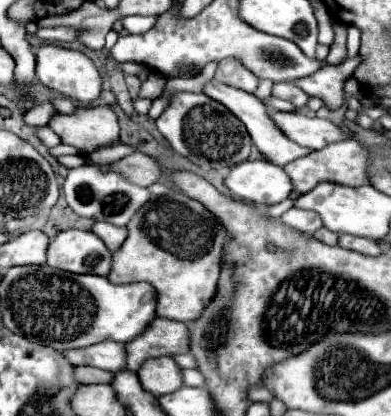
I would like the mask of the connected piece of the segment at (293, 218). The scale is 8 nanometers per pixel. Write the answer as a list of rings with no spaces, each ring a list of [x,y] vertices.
[[[289,209],[281,215],[281,221],[301,233],[315,233],[319,227],[323,227],[323,221],[319,219],[319,215],[315,211],[305,211],[305,209]]]

